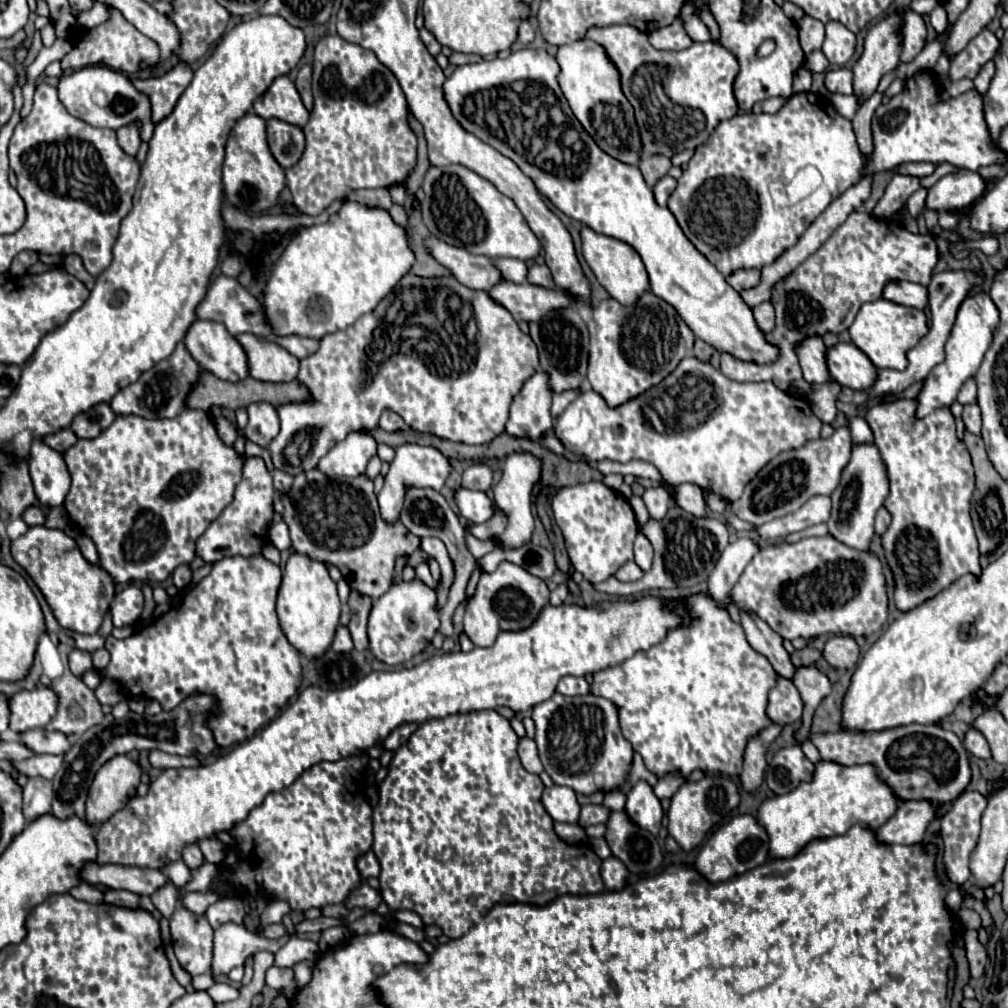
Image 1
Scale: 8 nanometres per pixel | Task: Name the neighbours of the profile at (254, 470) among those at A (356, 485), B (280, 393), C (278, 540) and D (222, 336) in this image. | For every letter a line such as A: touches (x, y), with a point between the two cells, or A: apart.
A: touches (274, 503)
B: apart
C: touches (268, 535)
D: apart

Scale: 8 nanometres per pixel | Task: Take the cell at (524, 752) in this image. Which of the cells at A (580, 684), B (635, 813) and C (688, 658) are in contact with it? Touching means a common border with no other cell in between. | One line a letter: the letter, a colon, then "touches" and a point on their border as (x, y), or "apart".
A: apart
B: apart
C: apart

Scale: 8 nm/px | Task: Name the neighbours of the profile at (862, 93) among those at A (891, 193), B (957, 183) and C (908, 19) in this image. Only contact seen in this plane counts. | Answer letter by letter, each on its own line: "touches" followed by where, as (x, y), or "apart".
A: apart
B: apart
C: touches (900, 35)

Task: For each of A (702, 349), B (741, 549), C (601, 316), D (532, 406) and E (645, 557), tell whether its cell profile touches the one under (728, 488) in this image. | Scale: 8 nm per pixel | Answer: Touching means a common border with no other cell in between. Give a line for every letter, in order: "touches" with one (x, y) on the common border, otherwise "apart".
A: touches (699, 359)
B: apart
C: touches (638, 395)
D: touches (552, 425)
E: apart

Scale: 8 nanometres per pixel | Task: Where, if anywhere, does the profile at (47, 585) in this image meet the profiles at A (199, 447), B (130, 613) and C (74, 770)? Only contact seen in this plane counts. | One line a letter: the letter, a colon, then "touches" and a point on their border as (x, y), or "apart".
A: touches (108, 572)
B: touches (111, 602)
C: apart

